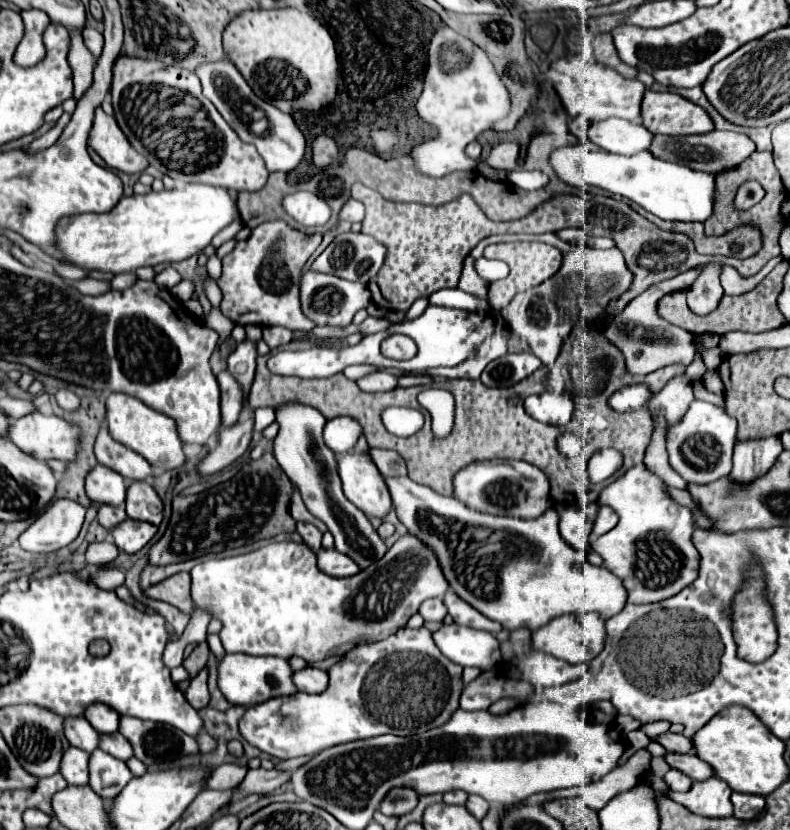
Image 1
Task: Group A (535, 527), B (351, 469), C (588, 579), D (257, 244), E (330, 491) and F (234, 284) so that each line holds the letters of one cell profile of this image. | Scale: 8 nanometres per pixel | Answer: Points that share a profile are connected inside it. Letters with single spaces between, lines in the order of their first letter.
A C
B
D F
E

